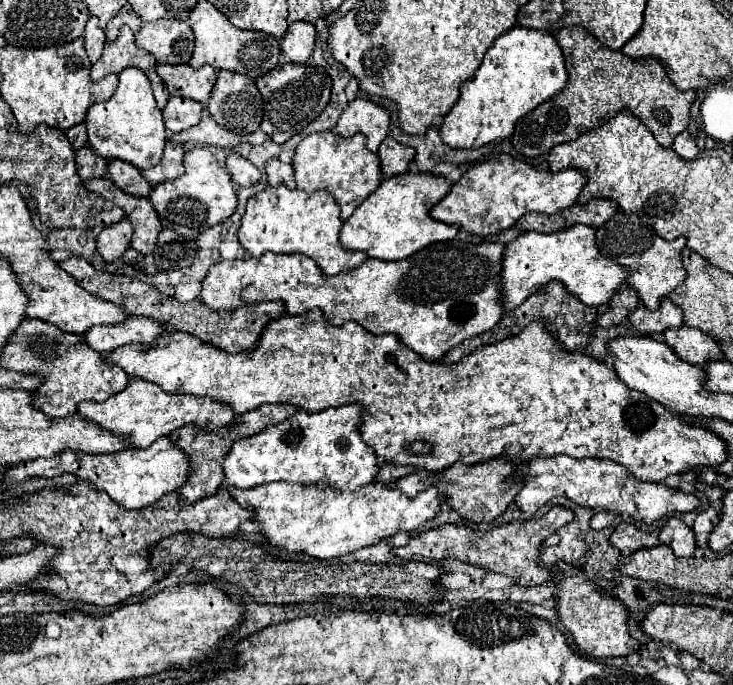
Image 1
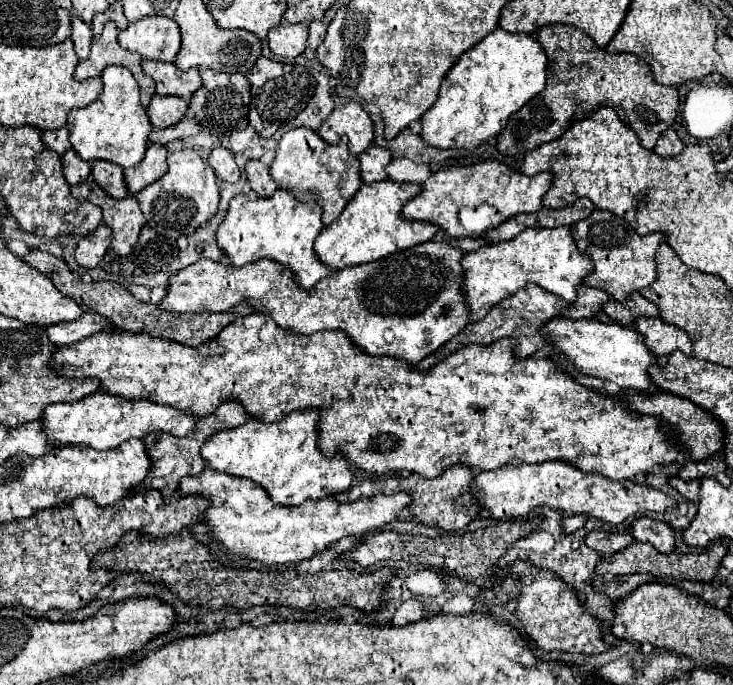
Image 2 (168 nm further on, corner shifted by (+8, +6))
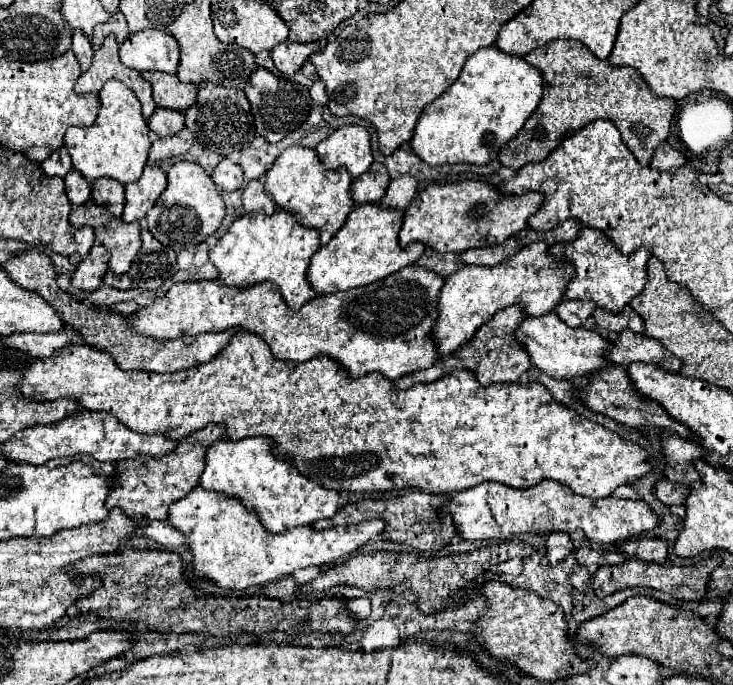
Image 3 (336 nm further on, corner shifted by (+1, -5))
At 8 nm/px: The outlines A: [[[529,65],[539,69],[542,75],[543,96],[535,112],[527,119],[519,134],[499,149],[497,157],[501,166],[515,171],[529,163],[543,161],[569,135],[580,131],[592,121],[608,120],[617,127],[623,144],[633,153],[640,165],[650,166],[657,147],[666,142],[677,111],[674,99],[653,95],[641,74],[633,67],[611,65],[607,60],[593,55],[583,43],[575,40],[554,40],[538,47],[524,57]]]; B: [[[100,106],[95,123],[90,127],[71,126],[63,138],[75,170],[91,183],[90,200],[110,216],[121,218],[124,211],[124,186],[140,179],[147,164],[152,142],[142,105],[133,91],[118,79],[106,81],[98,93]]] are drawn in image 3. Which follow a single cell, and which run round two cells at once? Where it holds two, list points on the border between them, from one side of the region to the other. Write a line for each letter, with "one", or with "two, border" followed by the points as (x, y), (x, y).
A: one
B: two, border (91, 183), (99, 177), (107, 176), (114, 178), (124, 185)

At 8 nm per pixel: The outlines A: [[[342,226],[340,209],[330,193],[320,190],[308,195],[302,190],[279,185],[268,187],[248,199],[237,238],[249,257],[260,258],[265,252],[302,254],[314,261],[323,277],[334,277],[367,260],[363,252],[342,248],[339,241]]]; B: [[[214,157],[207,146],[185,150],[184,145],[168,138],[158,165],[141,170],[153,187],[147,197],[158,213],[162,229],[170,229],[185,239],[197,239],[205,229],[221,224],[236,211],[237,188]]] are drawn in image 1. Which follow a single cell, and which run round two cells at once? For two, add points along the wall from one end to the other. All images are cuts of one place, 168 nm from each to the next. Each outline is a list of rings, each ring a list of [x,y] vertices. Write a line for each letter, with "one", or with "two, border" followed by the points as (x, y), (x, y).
A: one
B: two, border (186, 150), (183, 153), (184, 168), (181, 174), (153, 187)

